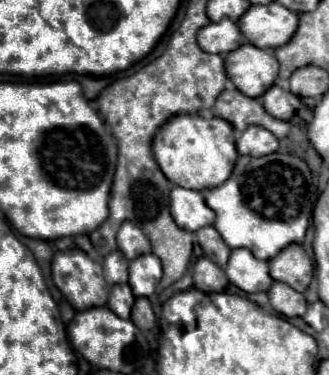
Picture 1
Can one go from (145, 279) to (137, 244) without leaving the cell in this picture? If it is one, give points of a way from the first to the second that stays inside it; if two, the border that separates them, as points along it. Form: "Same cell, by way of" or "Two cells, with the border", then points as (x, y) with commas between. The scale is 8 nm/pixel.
Two cells, with the border (129, 260), (134, 260), (136, 257), (151, 252)

